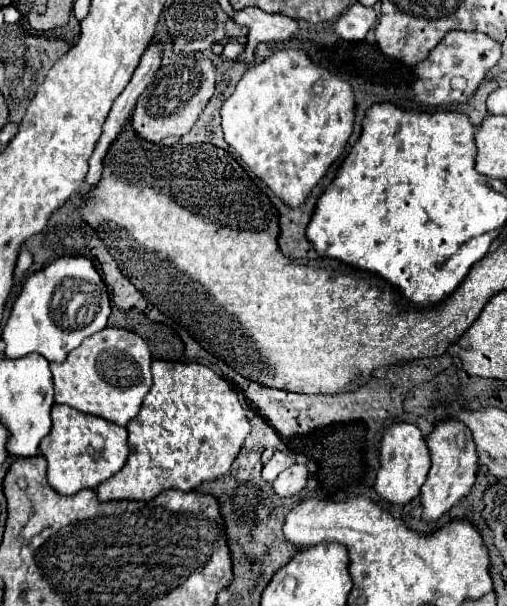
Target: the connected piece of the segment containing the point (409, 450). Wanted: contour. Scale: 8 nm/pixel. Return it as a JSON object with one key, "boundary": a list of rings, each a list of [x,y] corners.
{"boundary":[[[398,422],[388,426],[380,442],[380,470],[374,484],[378,496],[392,504],[410,502],[420,494],[428,470],[430,470],[430,454],[420,428],[410,422]]]}

